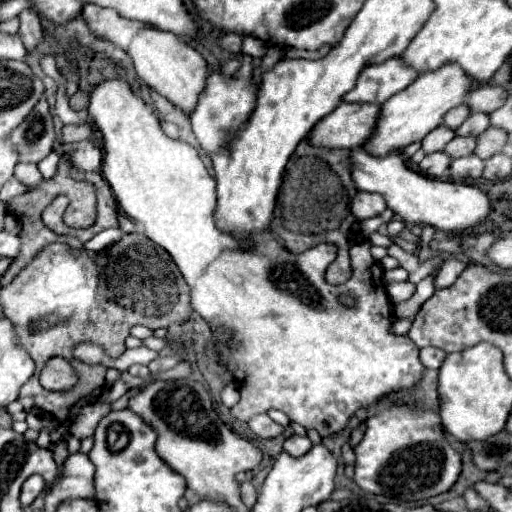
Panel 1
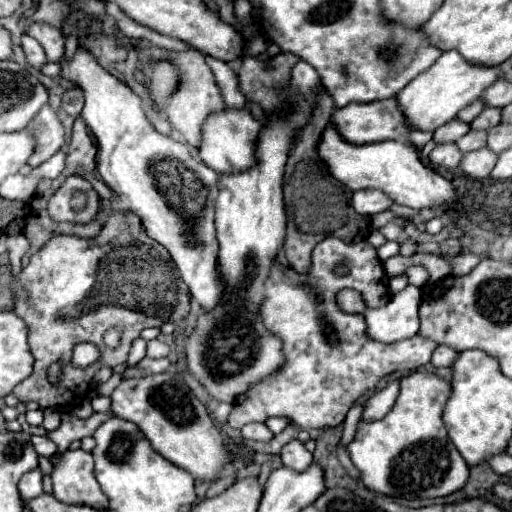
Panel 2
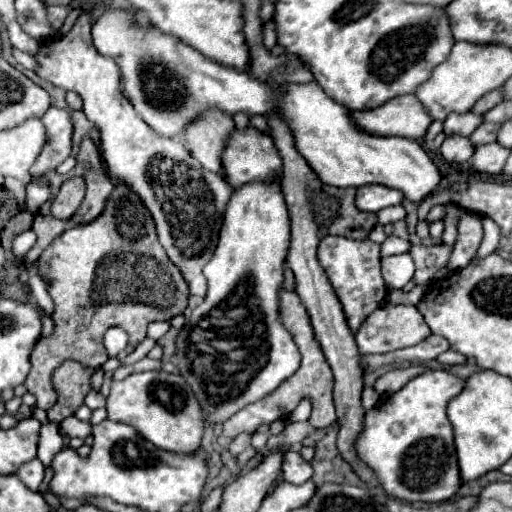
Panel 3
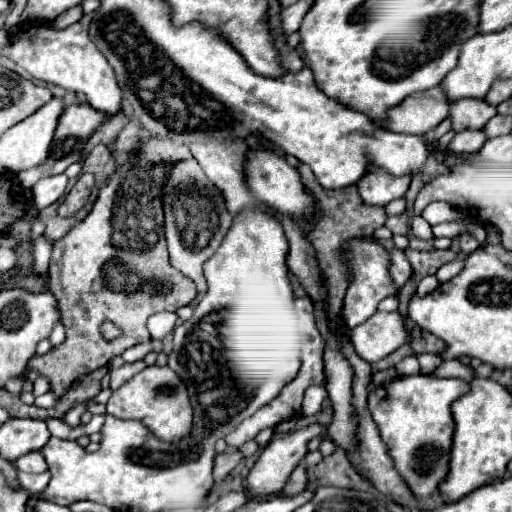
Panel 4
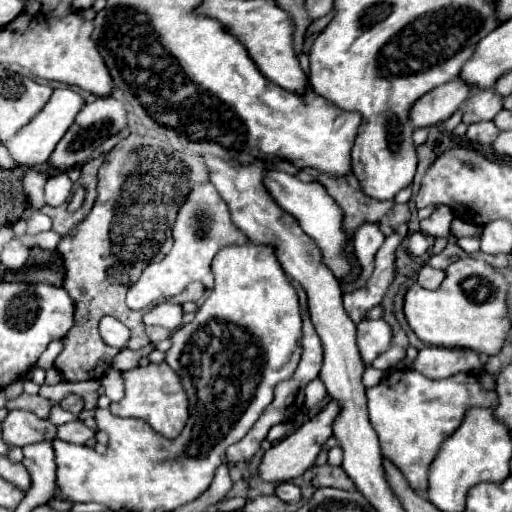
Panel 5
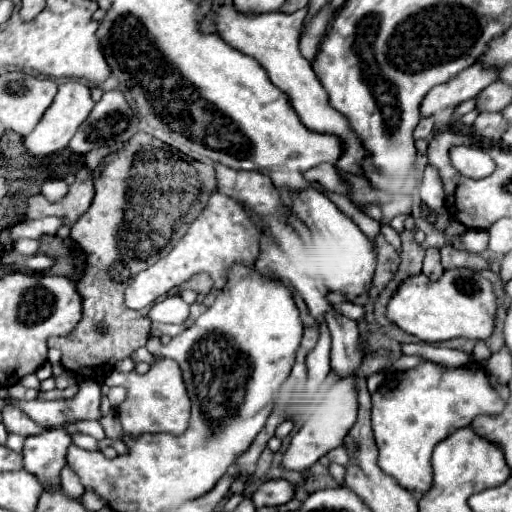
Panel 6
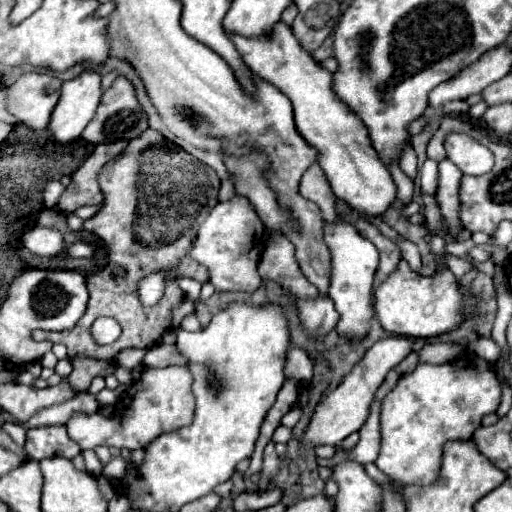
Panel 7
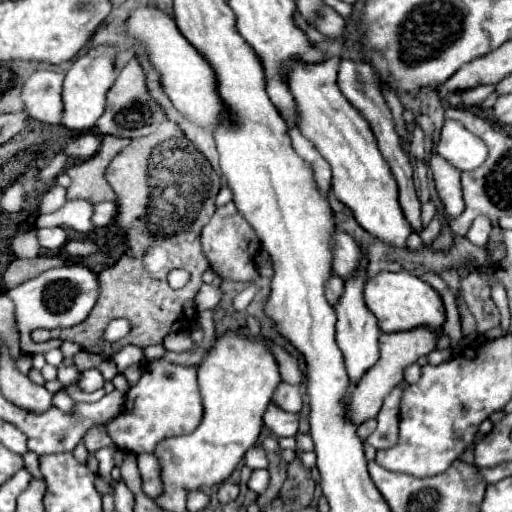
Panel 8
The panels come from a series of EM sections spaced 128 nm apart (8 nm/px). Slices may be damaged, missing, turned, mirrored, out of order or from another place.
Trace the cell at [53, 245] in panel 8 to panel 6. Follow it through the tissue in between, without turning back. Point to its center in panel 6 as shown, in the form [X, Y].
[29, 248]

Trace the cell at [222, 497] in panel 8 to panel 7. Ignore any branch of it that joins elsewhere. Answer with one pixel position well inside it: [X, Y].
[248, 501]

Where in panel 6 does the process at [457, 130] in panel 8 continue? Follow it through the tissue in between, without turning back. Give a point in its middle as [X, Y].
[470, 162]

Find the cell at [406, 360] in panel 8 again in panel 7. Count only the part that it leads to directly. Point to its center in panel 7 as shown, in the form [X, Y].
[344, 412]

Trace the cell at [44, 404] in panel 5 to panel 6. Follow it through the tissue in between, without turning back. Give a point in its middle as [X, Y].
[56, 395]

